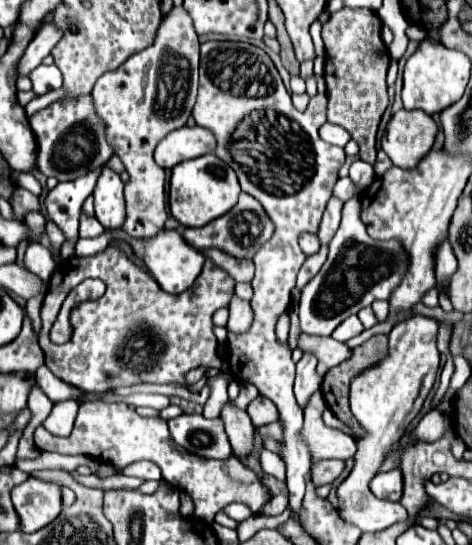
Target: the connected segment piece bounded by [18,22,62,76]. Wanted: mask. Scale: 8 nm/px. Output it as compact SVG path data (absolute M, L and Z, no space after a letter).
M44 22L40 26L40 30L36 32L34 40L28 44L24 56L20 58L20 62L18 62L18 74L20 76L28 76L30 70L34 70L36 66L40 66L42 60L58 44L60 38L62 38L62 30L58 30L58 26L54 26L54 22Z

